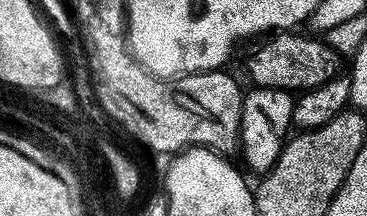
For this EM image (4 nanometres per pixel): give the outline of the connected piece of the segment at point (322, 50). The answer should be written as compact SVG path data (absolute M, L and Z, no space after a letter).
M280 30L275 34L269 35L268 40L252 57L248 60L248 76L253 80L255 87L260 90L269 88L278 88L282 92L291 92L299 94L309 88L317 88L326 82L333 80L338 74L336 68L336 52L328 44L323 44L323 39L317 38L315 35L299 36L296 30Z

